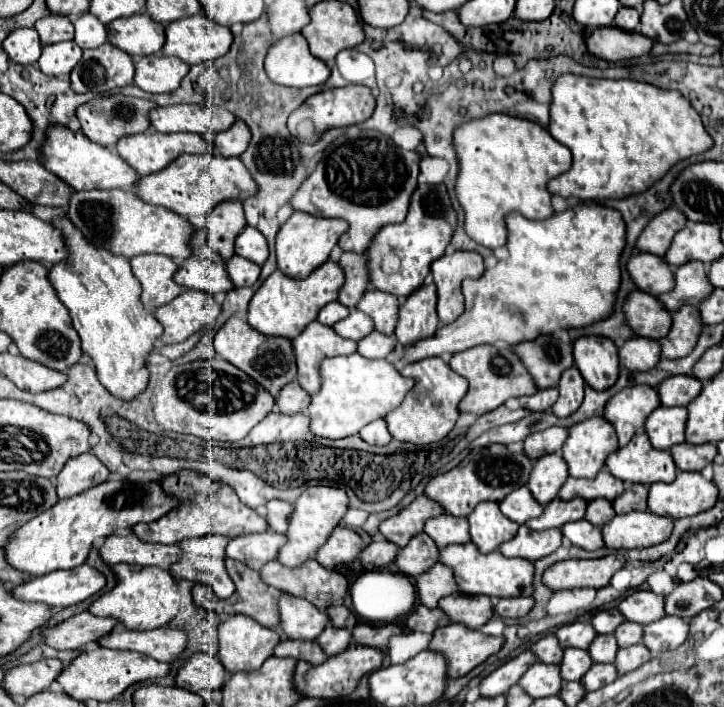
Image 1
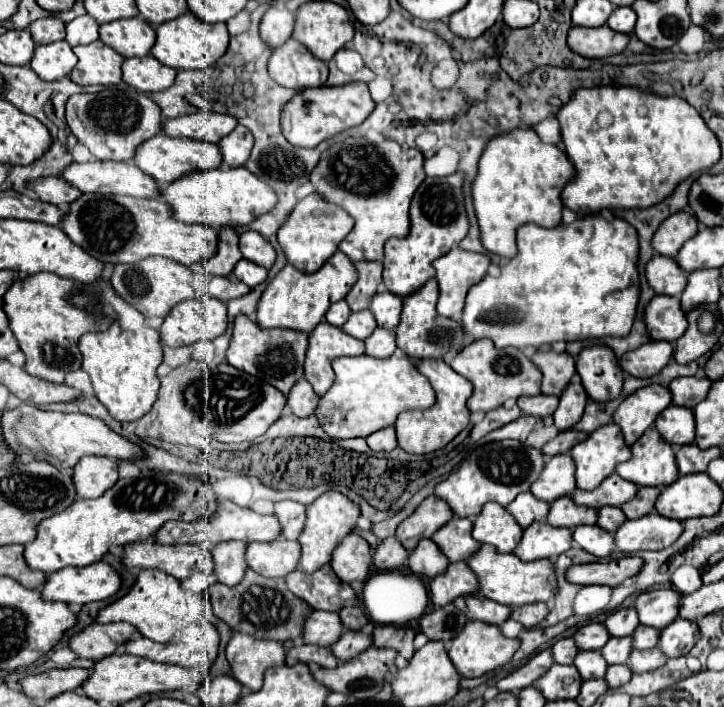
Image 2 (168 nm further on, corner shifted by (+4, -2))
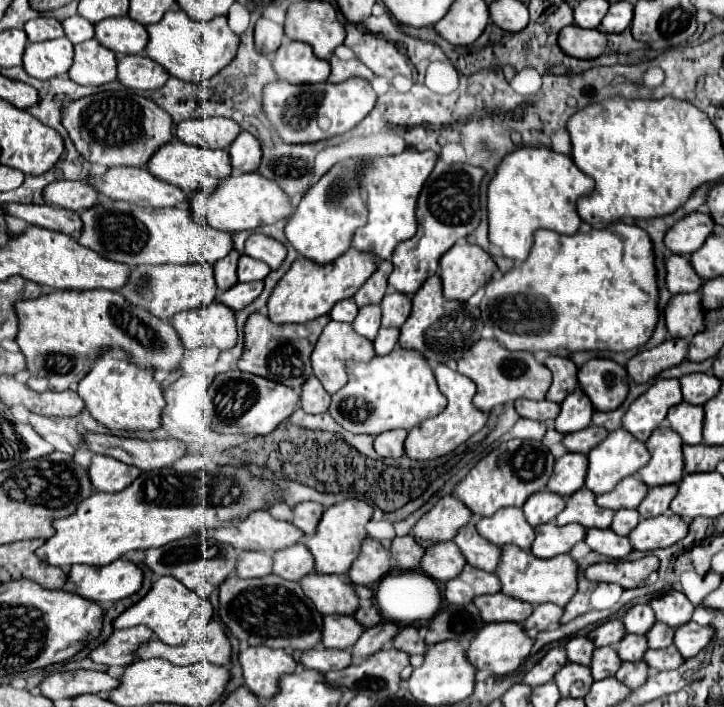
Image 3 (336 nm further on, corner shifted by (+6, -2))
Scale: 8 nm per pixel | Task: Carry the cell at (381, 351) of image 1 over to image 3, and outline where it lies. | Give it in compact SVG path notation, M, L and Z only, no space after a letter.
M381 327L377 339L373 341L377 355L387 355L387 353L391 353L397 341L399 341L399 329L395 329L395 327L385 329L385 327Z

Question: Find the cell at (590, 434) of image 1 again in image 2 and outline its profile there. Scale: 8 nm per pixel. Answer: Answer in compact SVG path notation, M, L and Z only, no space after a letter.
M607 423L589 433L585 441L571 447L575 461L575 481L579 489L595 489L605 477L615 471L617 463L627 461L631 455L623 441L621 429L615 423Z

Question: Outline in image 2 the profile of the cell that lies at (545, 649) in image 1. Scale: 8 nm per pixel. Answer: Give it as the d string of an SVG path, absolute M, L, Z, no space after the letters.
M559 639L555 641L555 645L551 647L553 653L553 661L561 663L561 665L571 665L573 663L573 655L577 655L577 645L573 643L573 639Z

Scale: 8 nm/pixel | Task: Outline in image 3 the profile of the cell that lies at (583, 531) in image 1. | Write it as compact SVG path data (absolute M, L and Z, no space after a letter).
M595 529L595 531L587 531L585 543L595 551L601 553L605 557L611 559L625 559L631 551L633 545L627 537L617 535L613 529Z

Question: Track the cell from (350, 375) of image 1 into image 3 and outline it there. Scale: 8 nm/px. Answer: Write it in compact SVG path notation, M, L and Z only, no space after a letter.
M399 345L389 355L377 355L369 363L347 363L347 375L349 381L333 395L329 413L351 433L379 435L391 429L409 431L421 425L425 419L439 415L447 407L447 399L439 391L427 359L417 351L407 351Z

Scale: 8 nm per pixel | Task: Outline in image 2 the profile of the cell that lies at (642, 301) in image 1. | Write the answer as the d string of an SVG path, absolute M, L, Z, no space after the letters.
M655 295L645 307L643 321L647 333L655 341L677 341L685 333L685 315L675 297Z

